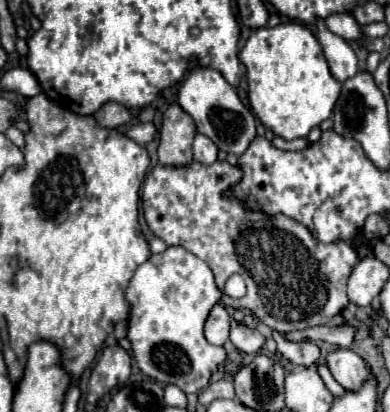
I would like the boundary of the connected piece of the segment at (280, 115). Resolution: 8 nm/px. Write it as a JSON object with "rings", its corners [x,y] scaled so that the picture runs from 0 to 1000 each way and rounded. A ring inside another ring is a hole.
{"rings":[[[774,56],[662,66],[615,124],[631,163],[636,250],[651,279],[723,337],[785,333],[790,318],[846,284],[877,206],[846,182],[810,85]]]}

